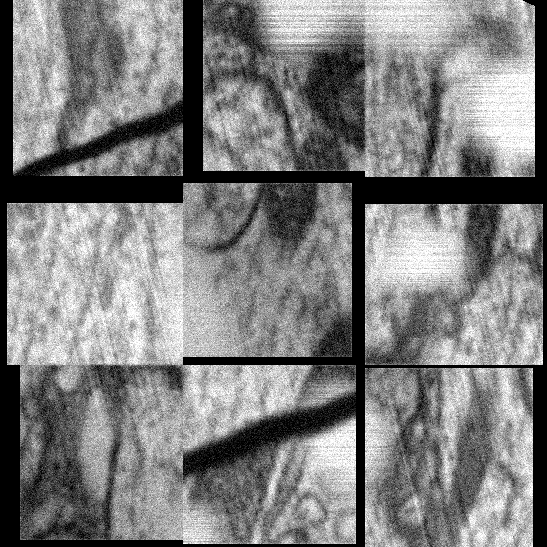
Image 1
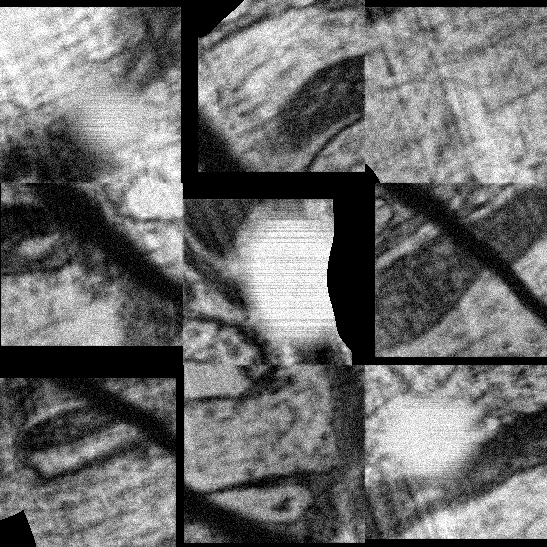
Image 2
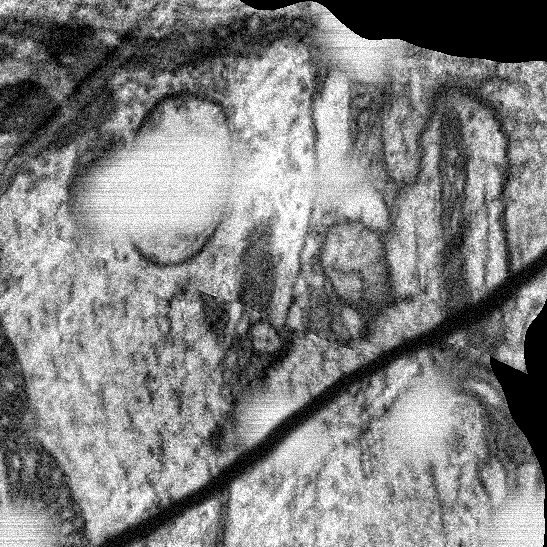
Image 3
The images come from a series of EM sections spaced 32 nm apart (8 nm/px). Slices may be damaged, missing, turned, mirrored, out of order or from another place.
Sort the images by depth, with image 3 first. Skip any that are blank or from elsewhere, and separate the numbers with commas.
3, 1, 2

